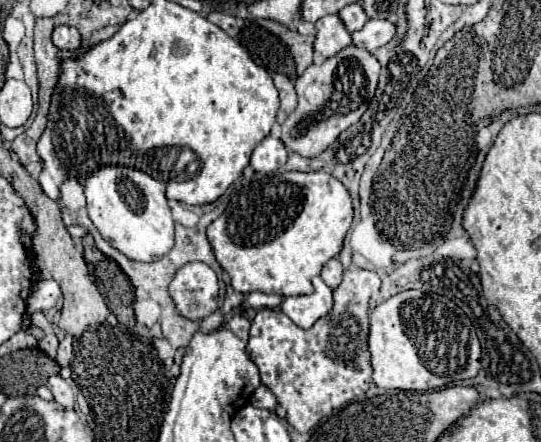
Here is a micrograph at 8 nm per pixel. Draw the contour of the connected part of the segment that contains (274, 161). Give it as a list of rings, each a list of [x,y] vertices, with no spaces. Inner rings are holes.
[[[268,135],[254,149],[252,159],[250,159],[250,167],[254,171],[258,171],[258,173],[272,173],[280,165],[284,165],[286,159],[288,159],[288,151],[286,151],[284,143],[280,139],[276,139],[276,137]]]

